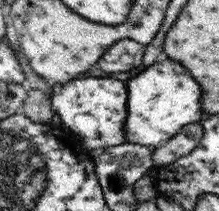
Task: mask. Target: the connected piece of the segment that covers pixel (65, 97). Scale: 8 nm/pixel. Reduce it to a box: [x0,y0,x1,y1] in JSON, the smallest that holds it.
[50,78,127,151]

